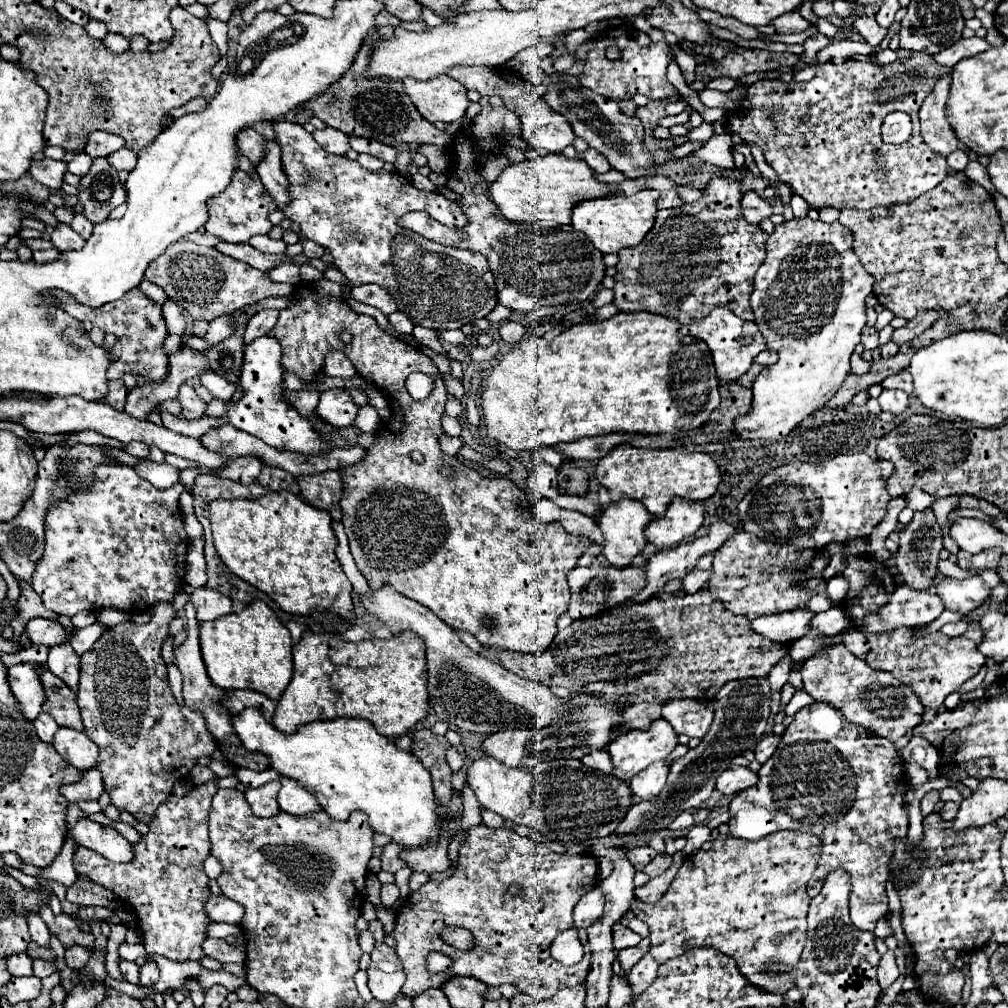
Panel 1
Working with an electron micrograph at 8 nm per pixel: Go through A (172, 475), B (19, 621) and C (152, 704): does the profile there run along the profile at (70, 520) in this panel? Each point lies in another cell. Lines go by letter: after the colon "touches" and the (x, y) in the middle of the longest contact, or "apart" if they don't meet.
A: touches (151, 483)
B: touches (43, 603)
C: touches (159, 601)

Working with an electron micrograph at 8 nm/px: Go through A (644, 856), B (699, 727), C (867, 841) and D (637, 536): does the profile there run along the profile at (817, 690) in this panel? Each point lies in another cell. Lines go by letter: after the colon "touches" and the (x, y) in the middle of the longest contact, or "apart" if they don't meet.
A: apart
B: apart
C: touches (854, 722)
D: apart

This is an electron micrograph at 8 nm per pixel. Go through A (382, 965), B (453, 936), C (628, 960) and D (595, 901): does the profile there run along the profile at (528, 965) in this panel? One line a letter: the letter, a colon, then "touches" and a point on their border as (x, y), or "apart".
A: touches (402, 967)
B: touches (452, 944)
C: apart
D: touches (577, 902)

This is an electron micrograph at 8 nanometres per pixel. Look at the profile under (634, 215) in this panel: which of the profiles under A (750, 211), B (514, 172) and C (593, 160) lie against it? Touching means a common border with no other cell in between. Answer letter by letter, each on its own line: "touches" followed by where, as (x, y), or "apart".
A: apart
B: touches (611, 193)
C: apart

